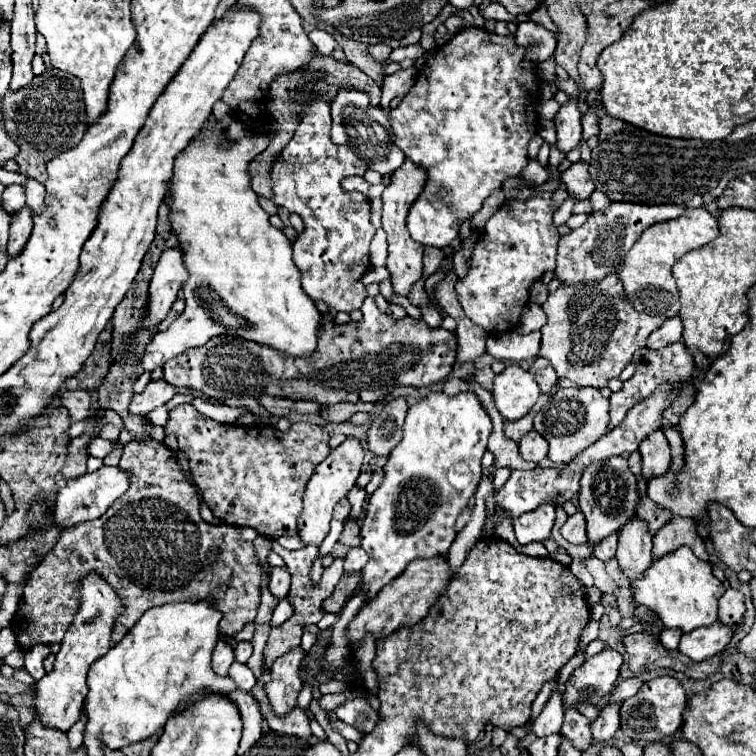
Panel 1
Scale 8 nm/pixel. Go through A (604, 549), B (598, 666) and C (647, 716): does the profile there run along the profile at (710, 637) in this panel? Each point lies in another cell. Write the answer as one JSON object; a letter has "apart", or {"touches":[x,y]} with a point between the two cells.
{"A":"apart","B":"apart","C":"apart"}

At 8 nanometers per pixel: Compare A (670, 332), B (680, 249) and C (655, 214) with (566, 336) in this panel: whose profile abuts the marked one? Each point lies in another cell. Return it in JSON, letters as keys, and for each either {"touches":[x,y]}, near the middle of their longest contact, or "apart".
{"A":{"touches":[653,332]},"B":{"touches":[632,305]},"C":{"touches":[589,281]}}

